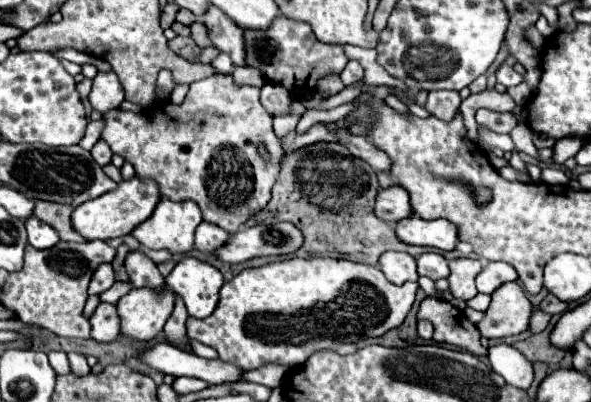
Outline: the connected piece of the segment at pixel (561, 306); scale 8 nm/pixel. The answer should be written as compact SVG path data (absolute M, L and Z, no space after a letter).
M548 293L546 297L544 297L544 301L538 305L538 309L542 309L542 311L546 311L546 313L550 313L550 315L556 315L556 313L564 313L566 311L566 303L564 301L560 301L560 299L556 299L552 293Z

